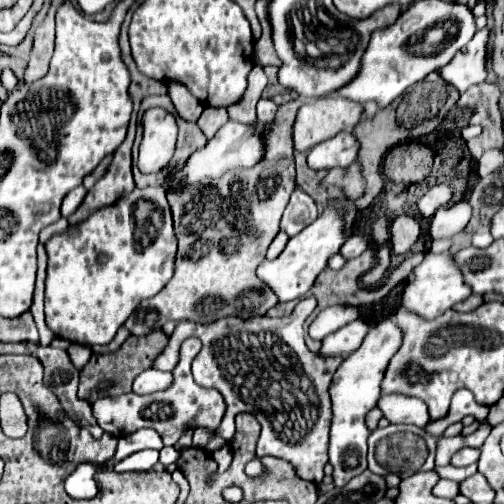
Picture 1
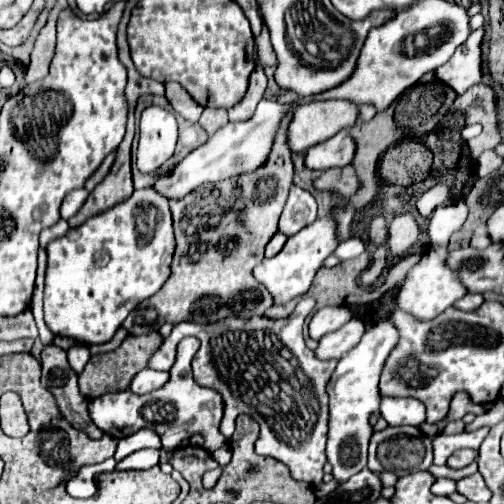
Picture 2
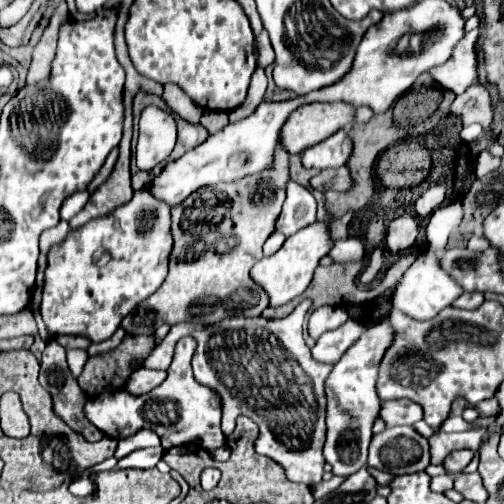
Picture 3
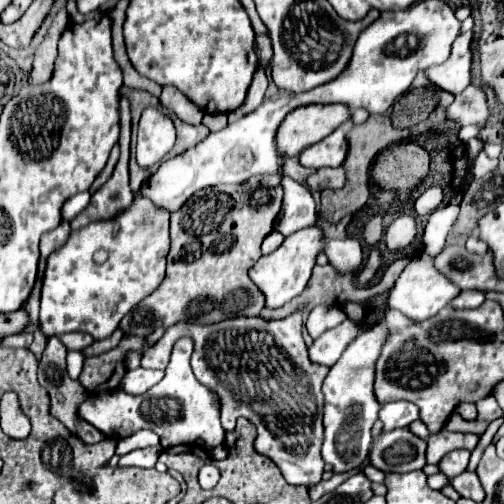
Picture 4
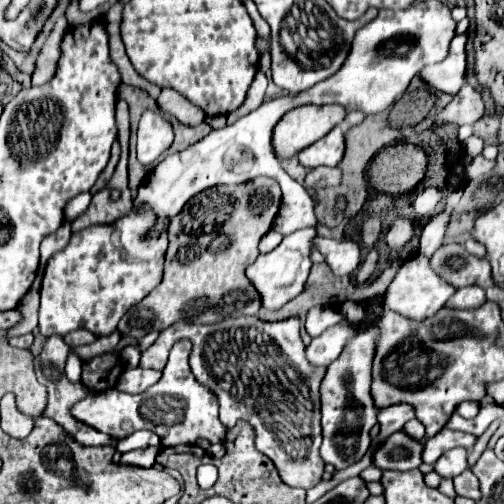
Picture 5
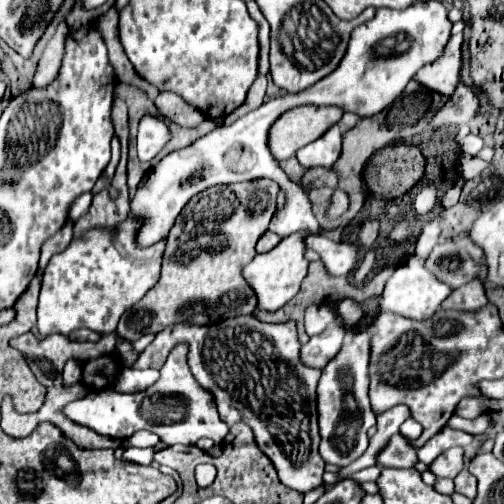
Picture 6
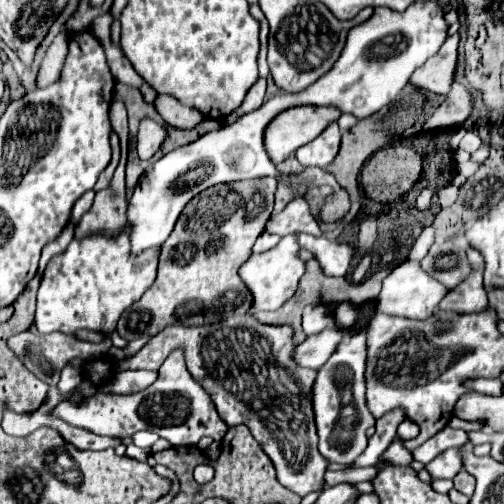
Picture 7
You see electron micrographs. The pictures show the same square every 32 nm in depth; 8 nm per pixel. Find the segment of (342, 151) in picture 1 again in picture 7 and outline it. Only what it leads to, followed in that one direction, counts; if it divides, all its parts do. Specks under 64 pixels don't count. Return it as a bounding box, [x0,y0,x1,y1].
[296,122,340,168]

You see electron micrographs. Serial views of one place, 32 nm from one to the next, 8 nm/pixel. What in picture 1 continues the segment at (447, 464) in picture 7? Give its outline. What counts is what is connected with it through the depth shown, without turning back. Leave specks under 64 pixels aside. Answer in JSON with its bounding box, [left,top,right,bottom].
[450,448,480,466]

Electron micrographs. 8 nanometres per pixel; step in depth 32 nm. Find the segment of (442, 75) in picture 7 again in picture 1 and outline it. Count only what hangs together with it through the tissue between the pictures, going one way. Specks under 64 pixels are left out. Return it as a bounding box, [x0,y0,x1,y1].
[438,32,488,94]

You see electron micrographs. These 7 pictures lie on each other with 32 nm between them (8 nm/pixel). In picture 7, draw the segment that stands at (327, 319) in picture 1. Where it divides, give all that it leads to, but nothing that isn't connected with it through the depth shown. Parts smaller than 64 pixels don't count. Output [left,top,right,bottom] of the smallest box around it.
[302,304,334,336]

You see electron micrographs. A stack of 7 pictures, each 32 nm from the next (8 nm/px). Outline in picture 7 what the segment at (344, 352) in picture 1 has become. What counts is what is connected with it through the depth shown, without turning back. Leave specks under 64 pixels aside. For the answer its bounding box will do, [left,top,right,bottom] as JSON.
[292,326,342,370]

